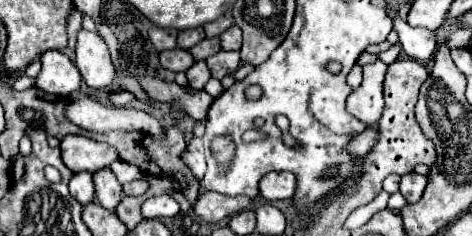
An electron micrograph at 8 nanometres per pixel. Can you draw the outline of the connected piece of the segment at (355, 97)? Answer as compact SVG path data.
M382 61L364 65L364 81L358 89L354 89L346 101L346 111L356 119L364 121L368 127L376 125L382 117L384 107L384 75L388 65Z

